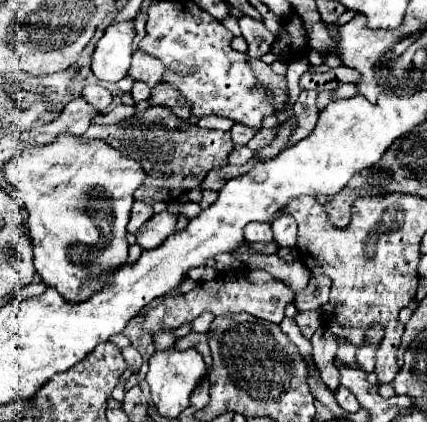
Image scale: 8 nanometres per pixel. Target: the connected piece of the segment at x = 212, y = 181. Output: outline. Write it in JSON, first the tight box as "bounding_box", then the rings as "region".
{"bounding_box":[201,171,225,191],"region":[[[209,171],[207,177],[203,179],[201,187],[209,187],[213,191],[219,191],[219,187],[223,187],[223,183],[225,183],[225,177],[221,177],[221,171]]]}

